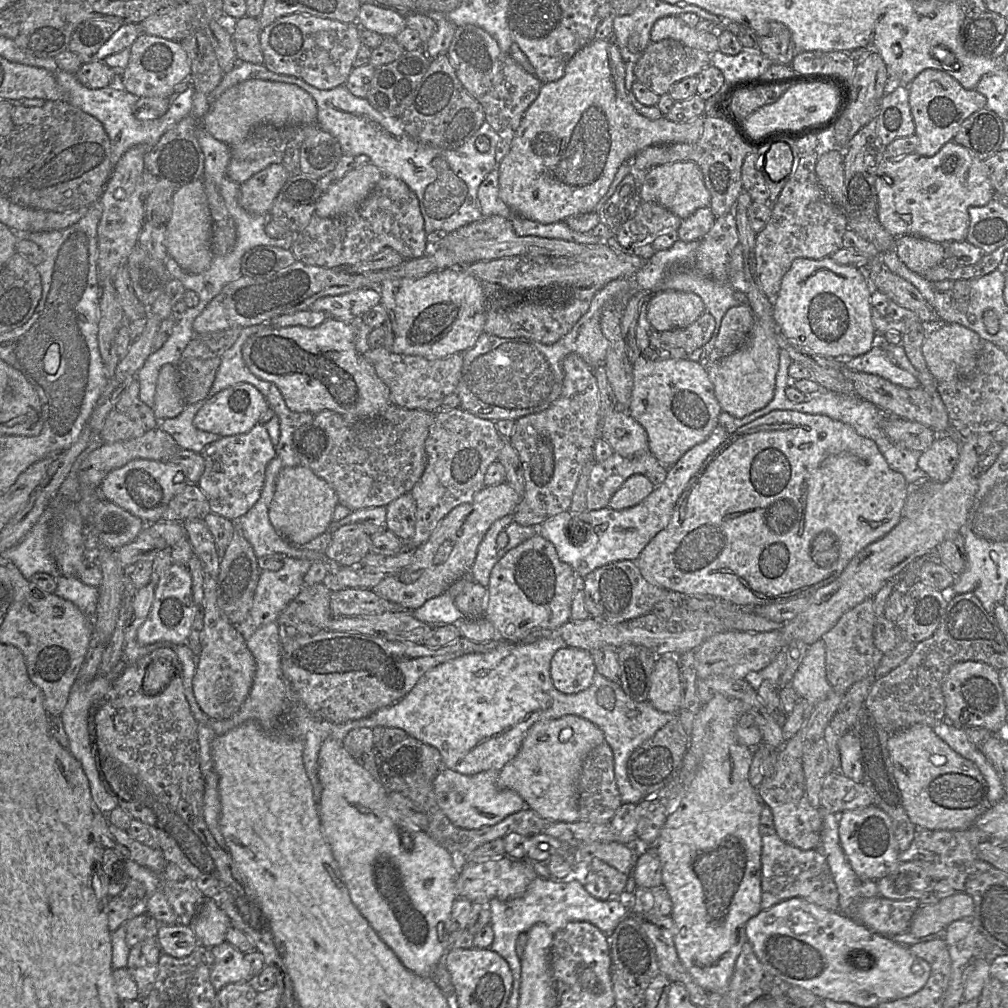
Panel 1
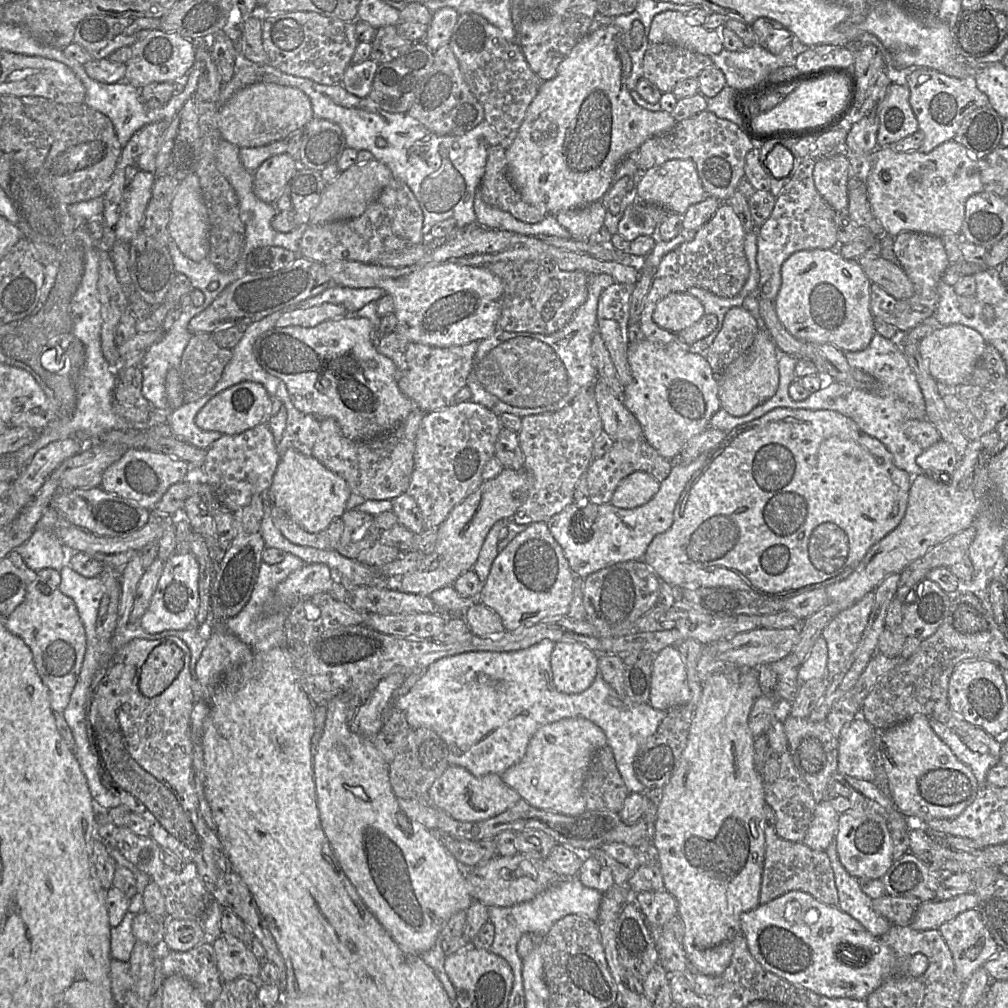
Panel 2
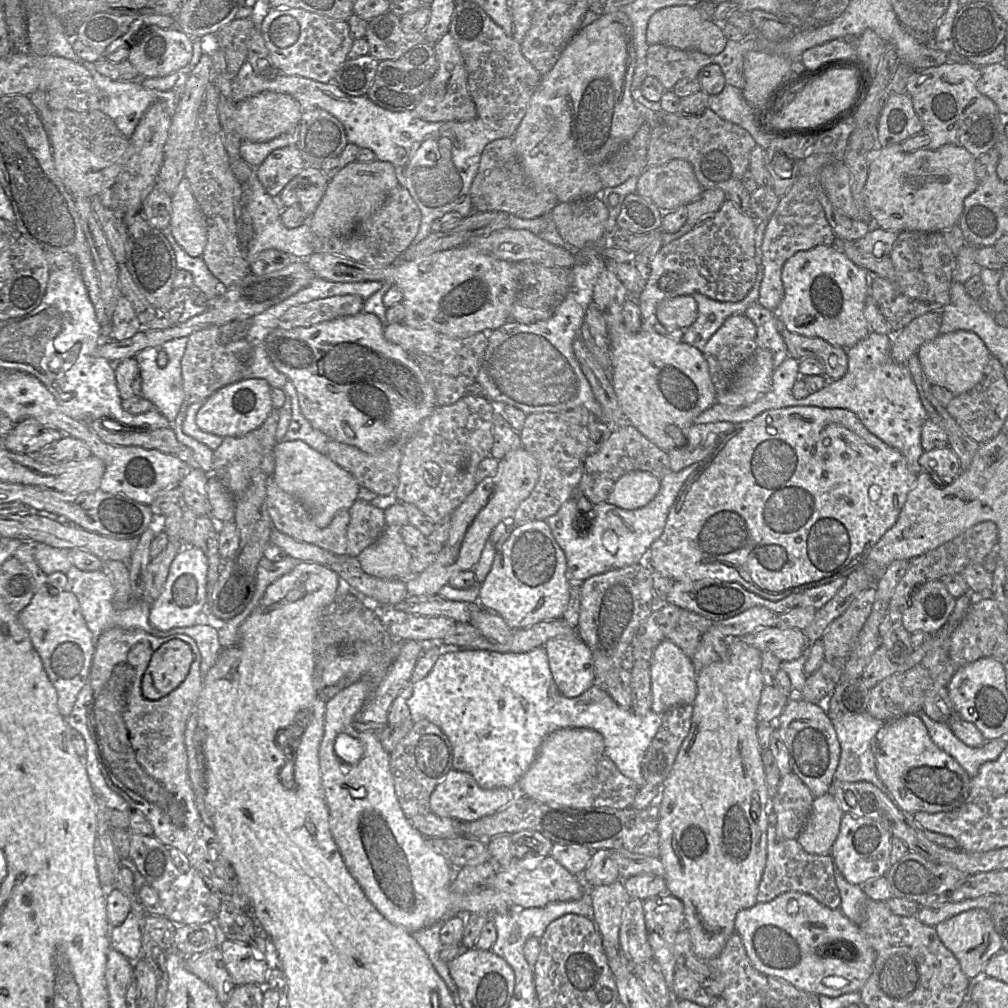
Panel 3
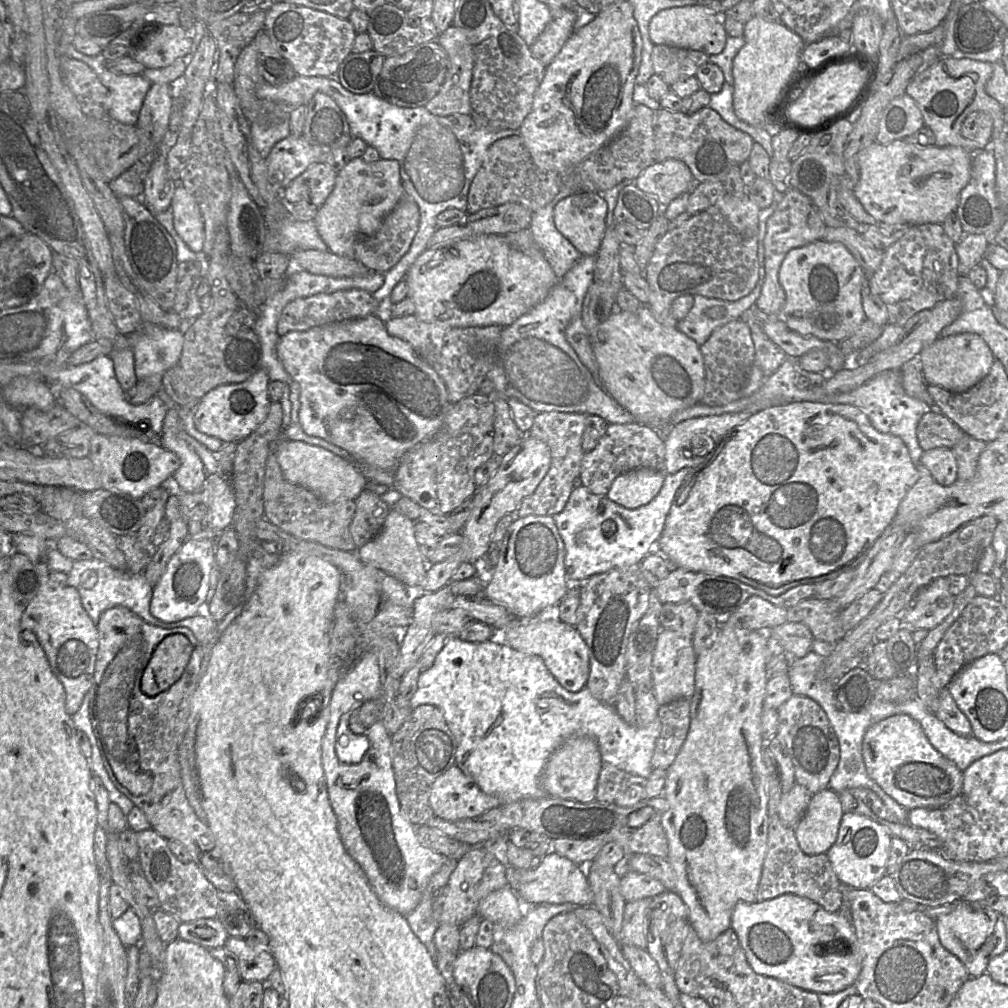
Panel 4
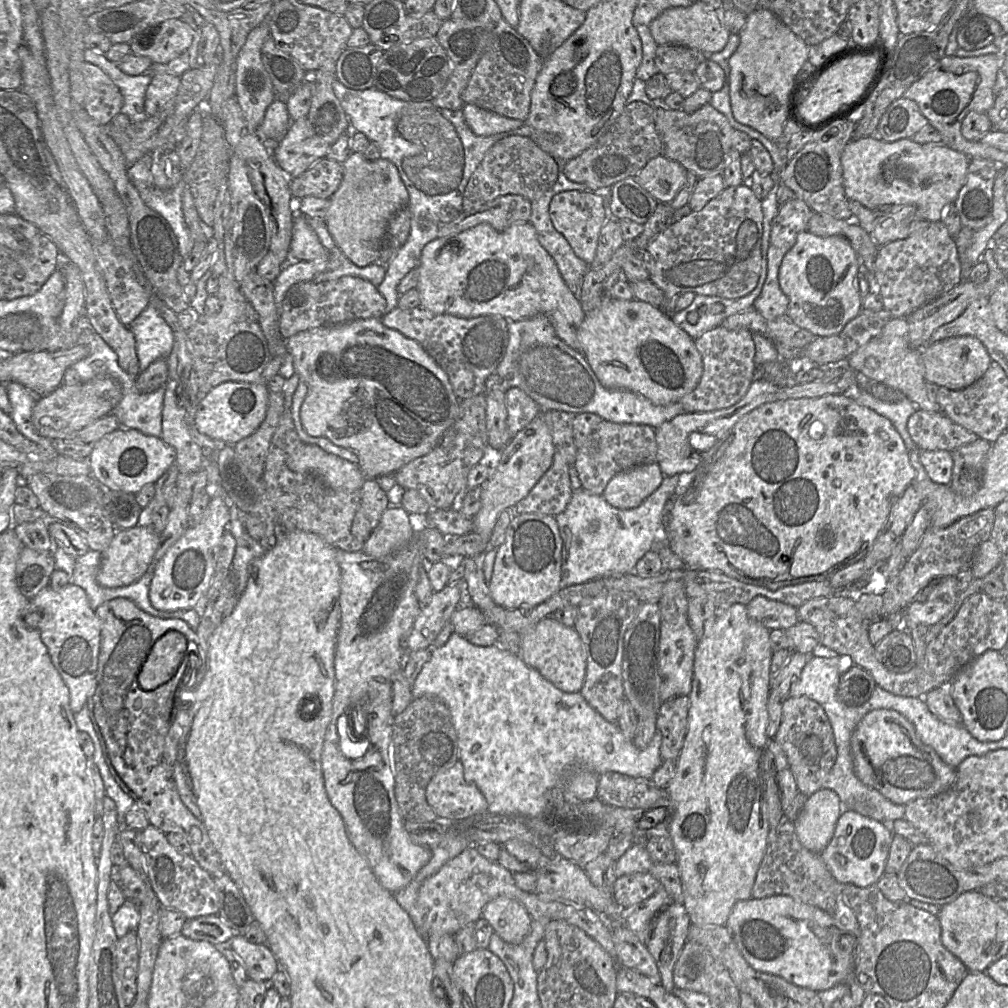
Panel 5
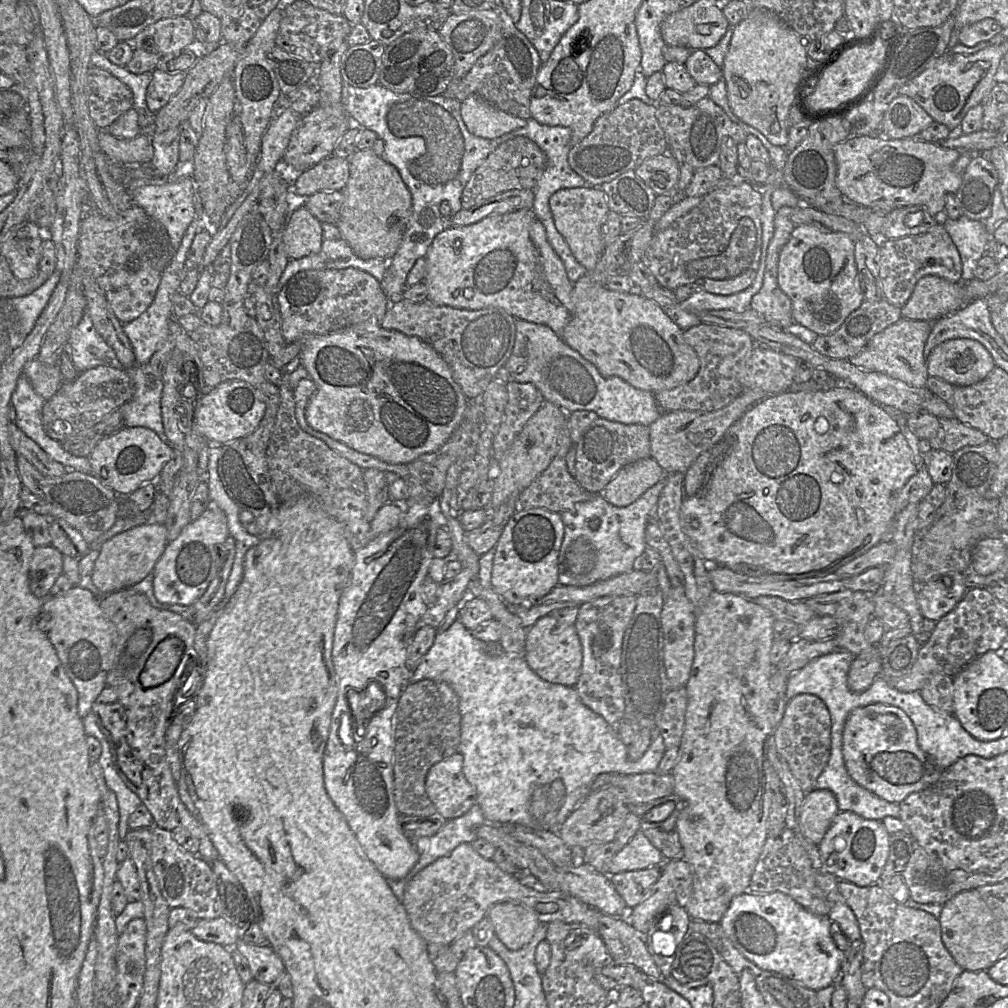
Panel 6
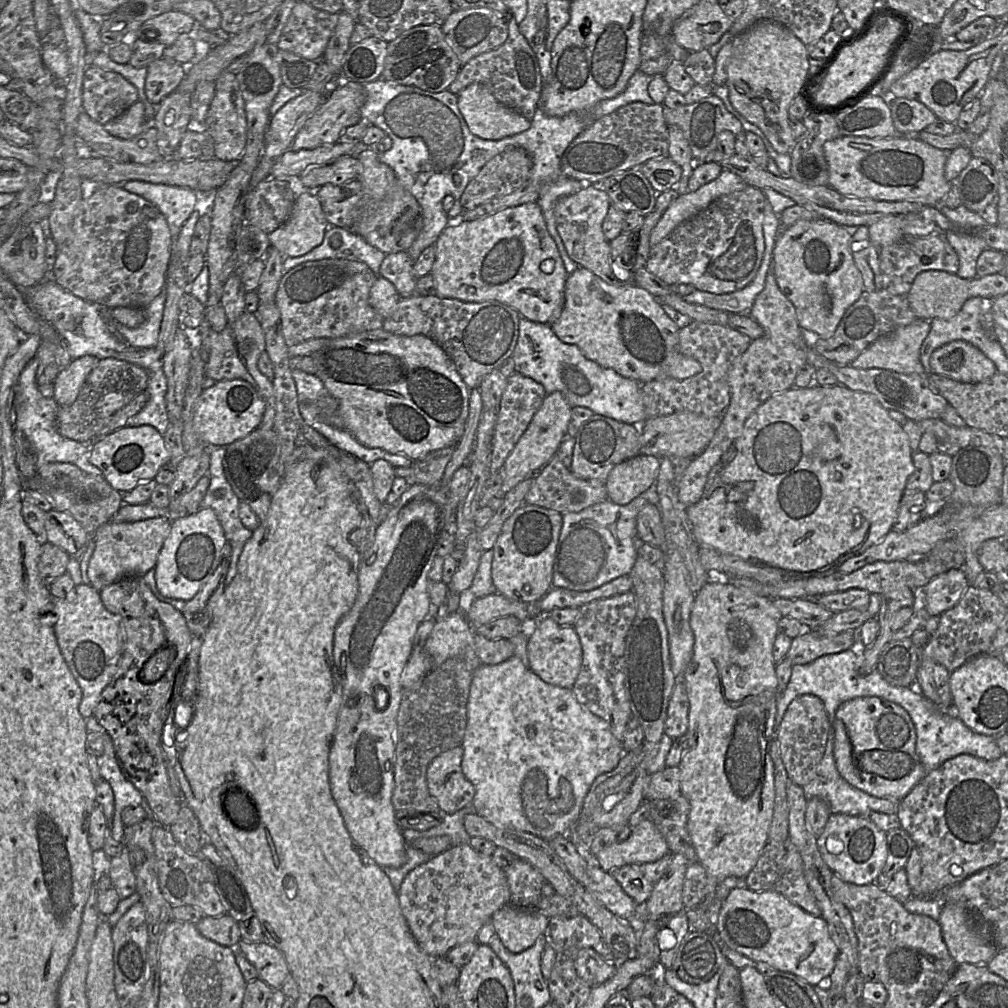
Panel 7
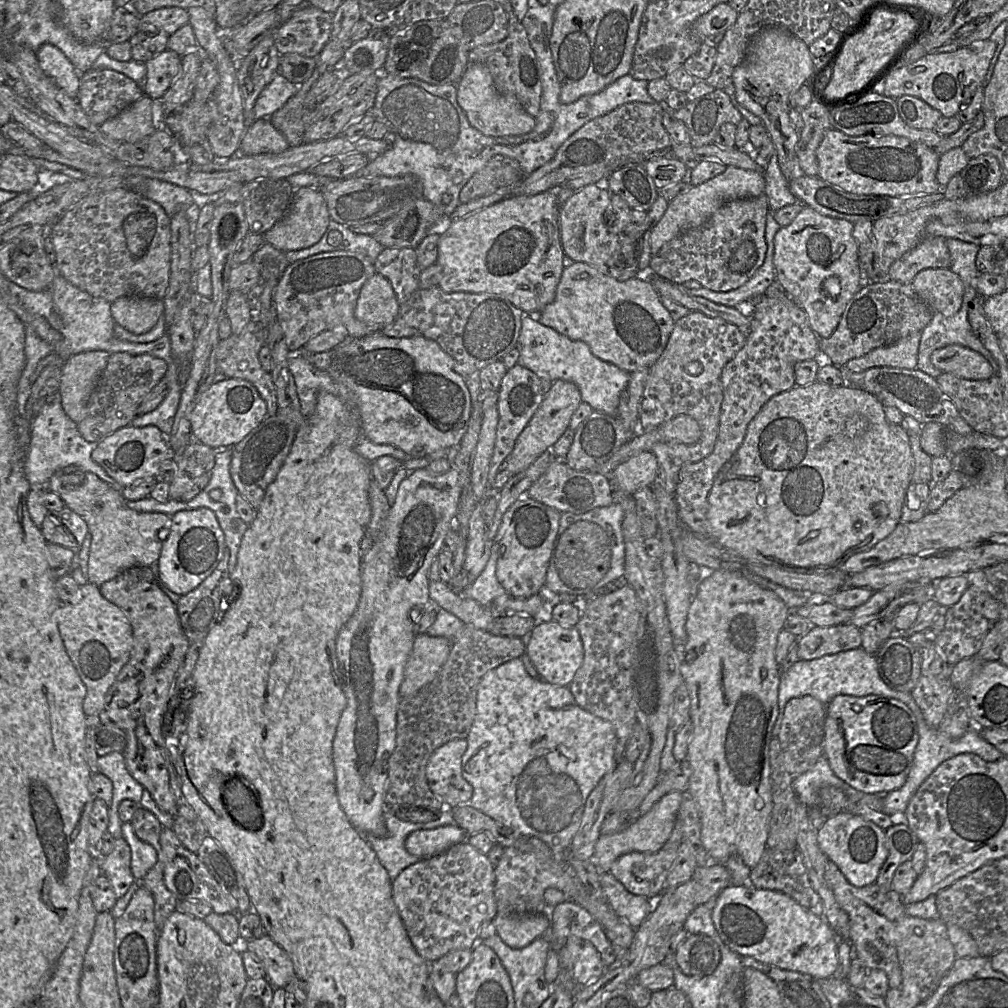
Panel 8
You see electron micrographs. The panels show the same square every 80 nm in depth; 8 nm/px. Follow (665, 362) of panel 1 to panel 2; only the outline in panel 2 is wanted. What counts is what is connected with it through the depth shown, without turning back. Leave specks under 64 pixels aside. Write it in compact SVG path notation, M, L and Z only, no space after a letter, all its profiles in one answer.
M646 339L630 342L627 359L632 380L623 389L621 400L637 419L643 438L664 458L676 461L687 442L709 427L711 417L721 408L718 398L718 379L704 357L676 343L658 343Z

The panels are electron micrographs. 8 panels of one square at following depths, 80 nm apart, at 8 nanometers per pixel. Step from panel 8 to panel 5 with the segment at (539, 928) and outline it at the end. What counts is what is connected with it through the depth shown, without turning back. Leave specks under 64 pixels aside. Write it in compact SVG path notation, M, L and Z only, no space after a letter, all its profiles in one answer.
M500 896L490 901L482 910L482 917L493 927L494 932L509 944L519 944L529 933L532 918L519 902L505 896Z

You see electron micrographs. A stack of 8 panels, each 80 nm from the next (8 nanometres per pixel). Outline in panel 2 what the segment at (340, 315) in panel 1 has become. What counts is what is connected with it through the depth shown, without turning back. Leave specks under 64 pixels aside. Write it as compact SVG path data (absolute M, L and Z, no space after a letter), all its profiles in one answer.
M337 285L324 290L296 305L296 308L310 308L324 303L333 303L345 307L349 315L355 313L372 301L379 300L385 291L381 288L349 288Z

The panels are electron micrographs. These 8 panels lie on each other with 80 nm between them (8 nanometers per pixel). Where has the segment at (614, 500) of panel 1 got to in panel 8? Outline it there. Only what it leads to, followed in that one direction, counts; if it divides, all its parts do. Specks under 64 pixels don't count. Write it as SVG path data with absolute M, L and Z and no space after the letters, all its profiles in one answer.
M643 451L619 464L609 476L619 491L633 495L644 487L651 487L657 479L657 459L652 451Z

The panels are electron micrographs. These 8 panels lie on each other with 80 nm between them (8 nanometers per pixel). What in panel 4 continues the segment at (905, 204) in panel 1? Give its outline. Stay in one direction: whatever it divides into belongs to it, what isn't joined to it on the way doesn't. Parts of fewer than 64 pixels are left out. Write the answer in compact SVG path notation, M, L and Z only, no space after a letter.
M894 140L884 145L875 141L858 153L860 177L853 187L853 193L877 222L891 225L942 224L948 214L956 211L960 192L971 178L972 159L973 153L962 147L925 147L904 140Z

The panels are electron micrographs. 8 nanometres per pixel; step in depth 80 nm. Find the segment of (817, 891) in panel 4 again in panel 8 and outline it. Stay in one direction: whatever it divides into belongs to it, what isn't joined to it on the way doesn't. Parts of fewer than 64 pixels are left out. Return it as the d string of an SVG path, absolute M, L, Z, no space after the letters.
M767 847L759 863L752 868L748 883L757 889L778 891L788 895L814 915L823 916L822 900L811 886L802 853L798 848L778 850Z

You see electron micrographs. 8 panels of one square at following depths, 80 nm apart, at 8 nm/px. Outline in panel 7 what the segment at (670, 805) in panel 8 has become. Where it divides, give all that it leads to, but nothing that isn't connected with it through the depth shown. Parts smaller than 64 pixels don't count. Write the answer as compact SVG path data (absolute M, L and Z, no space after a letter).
M646 818L631 828L629 837L601 849L596 856L590 855L593 864L609 872L628 864L643 864L658 861L669 853L664 836L655 823Z

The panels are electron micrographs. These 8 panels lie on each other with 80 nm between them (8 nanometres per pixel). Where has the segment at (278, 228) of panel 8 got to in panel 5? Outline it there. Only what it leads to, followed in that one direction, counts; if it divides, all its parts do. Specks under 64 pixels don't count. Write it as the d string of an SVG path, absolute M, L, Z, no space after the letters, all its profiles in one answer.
M298 213L293 217L292 238L290 242L291 261L313 261L326 259L328 251L323 247L317 234L306 220Z

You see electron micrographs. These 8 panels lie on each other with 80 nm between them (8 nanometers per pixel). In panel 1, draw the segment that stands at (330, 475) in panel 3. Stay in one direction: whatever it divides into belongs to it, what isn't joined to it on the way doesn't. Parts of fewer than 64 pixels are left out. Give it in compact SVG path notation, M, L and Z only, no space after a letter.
M300 465L286 467L279 473L269 506L269 518L283 539L294 545L303 545L327 531L338 503L335 490L309 468Z

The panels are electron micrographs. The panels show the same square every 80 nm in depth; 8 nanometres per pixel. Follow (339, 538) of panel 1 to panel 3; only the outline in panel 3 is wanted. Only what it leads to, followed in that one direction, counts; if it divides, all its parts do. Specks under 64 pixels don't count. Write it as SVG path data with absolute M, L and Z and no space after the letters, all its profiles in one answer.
M360 499L354 501L348 512L346 555L357 557L382 534L386 527L385 515L381 508Z

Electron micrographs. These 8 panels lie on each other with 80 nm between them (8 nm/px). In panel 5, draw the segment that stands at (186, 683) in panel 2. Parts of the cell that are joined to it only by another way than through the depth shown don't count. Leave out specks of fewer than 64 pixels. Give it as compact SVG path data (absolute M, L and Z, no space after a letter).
M127 598L111 599L96 609L101 624L100 652L98 657L97 681L98 686L91 697L93 713L91 720L99 739L102 735L107 747L104 755L109 770L119 786L145 811L151 825L157 827L163 833L180 833L184 835L191 847L191 856L198 864L213 877L226 874L226 869L216 851L207 829L201 820L185 806L177 790L174 777L174 766L171 766L166 758L166 737L171 722L174 726L173 712L180 692L188 683L186 668L194 668L195 658L200 658L198 651L193 654L186 650L176 674L166 683L153 690L144 690L139 684L139 676L142 666L152 650L155 642L170 630L182 633L188 642L197 639L196 631L184 620L179 618L159 618L141 610L133 601Z

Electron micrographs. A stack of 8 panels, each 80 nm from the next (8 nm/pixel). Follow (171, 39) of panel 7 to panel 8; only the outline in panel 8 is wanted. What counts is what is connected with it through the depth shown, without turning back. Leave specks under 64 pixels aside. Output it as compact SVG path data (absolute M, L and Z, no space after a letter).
M164 7L146 13L141 17L138 31L165 31L169 36L190 22L187 10L178 7Z

